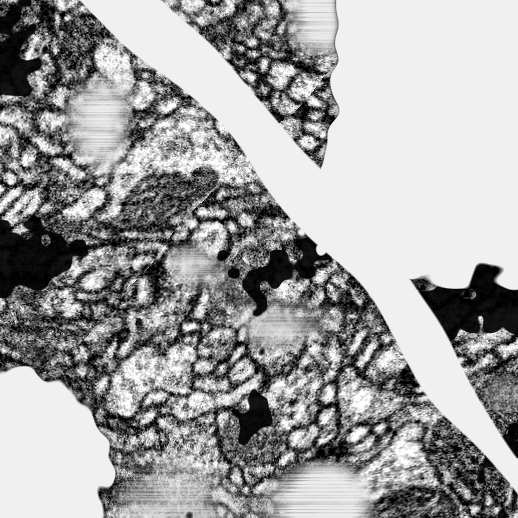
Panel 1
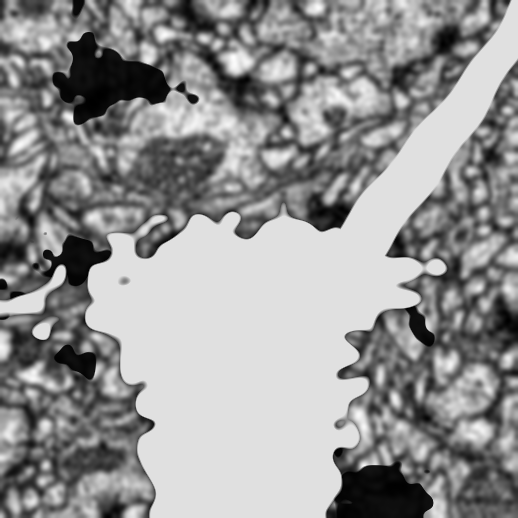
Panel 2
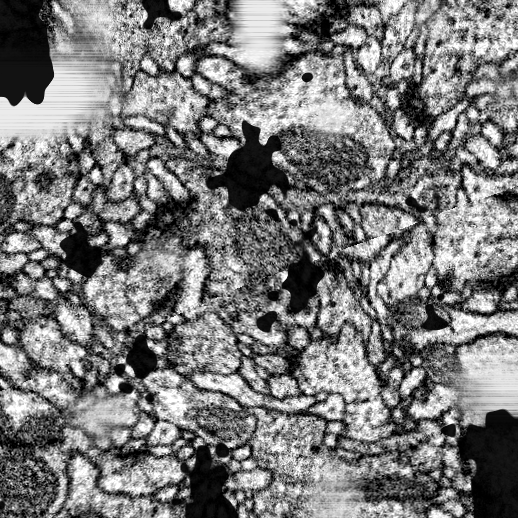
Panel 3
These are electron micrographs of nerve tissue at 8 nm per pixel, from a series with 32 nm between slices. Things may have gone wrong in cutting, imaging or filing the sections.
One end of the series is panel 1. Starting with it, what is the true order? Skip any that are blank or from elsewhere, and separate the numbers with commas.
1, 2, 3

